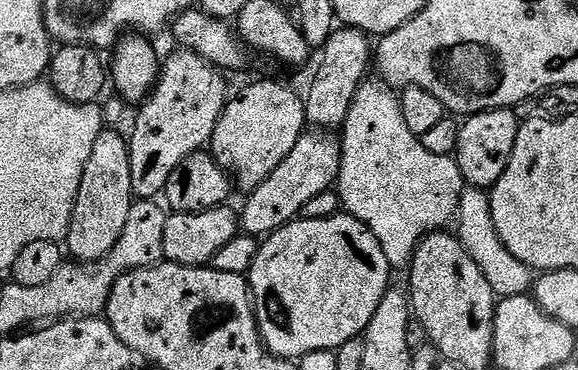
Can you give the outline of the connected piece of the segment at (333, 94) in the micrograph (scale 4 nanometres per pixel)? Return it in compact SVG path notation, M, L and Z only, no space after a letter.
M340 25L333 30L319 55L320 68L312 79L312 88L309 89L308 95L303 96L304 117L309 128L340 129L346 121L350 105L356 100L356 90L365 82L367 75L364 74L367 73L368 67L370 71L374 47L369 36L363 31Z

